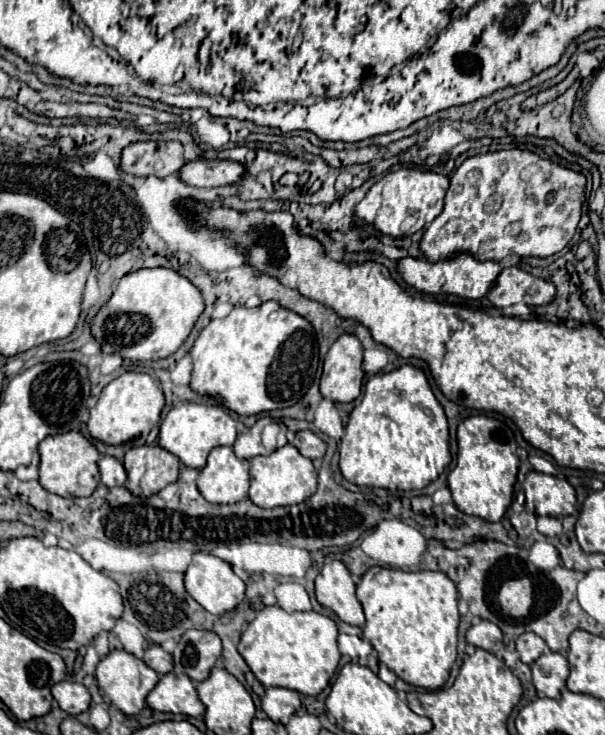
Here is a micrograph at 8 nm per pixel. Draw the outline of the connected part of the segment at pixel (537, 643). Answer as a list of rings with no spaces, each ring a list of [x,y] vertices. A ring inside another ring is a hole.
[[[524,632],[516,638],[516,652],[524,664],[532,664],[540,654],[546,652],[546,644],[534,632]]]

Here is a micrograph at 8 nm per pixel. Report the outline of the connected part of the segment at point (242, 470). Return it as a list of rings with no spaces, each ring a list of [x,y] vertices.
[[[230,446],[210,452],[208,464],[200,470],[198,490],[214,504],[234,504],[248,496],[250,462],[238,458]]]

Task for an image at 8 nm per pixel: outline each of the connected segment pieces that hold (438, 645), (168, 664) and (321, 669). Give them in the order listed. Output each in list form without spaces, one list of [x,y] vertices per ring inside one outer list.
[[[372,566],[356,588],[356,596],[364,608],[366,624],[364,624],[364,638],[370,640],[374,650],[378,652],[378,660],[386,664],[398,678],[404,682],[436,690],[440,688],[448,676],[450,668],[456,662],[456,644],[458,644],[458,590],[444,576],[440,570],[418,570],[418,572],[404,572],[396,568]]]
[[[150,646],[146,648],[144,652],[144,658],[142,658],[150,668],[154,668],[158,674],[166,674],[172,670],[174,662],[172,662],[172,656],[162,648],[162,646]]]
[[[266,606],[248,624],[240,638],[240,656],[246,660],[254,676],[262,686],[292,688],[306,696],[320,694],[340,662],[340,650],[336,644],[338,630],[332,618],[308,612],[286,612],[280,606]]]

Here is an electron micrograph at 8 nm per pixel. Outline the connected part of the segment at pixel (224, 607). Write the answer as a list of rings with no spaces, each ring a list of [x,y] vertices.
[[[198,552],[192,554],[192,560],[184,572],[184,586],[188,594],[210,614],[224,614],[234,610],[244,598],[244,582],[232,572],[232,568],[214,554]]]

